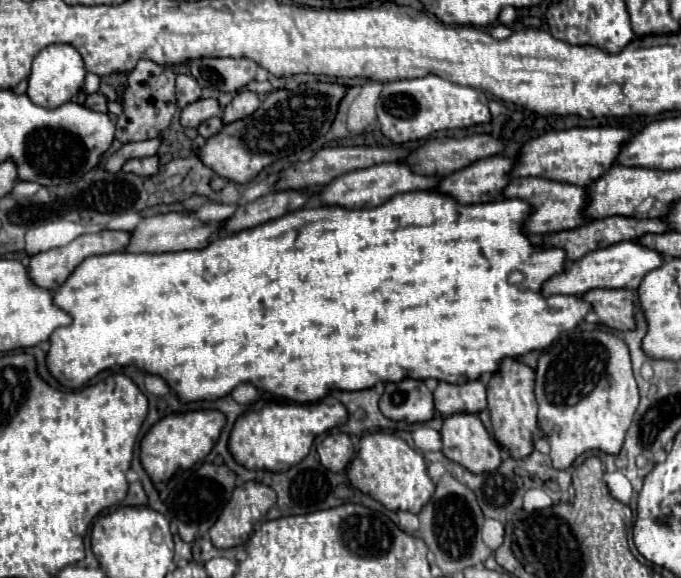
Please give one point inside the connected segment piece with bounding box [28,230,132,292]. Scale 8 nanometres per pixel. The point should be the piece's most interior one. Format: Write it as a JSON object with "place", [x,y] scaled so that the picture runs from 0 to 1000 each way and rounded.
{"place":[75,465]}

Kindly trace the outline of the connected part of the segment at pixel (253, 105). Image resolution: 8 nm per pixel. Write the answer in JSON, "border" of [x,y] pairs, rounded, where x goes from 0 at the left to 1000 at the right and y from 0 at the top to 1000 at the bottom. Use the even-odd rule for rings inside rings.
{"border":[[[352,156],[352,159],[347,159],[344,173],[329,187],[329,211],[338,215],[338,211],[344,211],[344,208],[361,204],[361,201],[367,201],[379,183],[382,183],[382,170],[379,170],[376,159]]]}

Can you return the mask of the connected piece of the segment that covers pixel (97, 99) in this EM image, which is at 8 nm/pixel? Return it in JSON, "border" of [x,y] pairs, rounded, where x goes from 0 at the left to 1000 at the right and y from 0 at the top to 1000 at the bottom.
{"border":[[[132,163],[126,173],[126,183],[138,194],[156,194],[156,170],[147,163]]]}

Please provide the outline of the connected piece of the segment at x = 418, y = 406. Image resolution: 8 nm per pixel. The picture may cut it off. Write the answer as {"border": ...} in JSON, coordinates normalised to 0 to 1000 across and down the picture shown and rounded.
{"border":[[[593,654],[590,661],[567,664],[558,689],[558,709],[576,727],[628,730],[637,720],[637,692],[623,657]]]}

